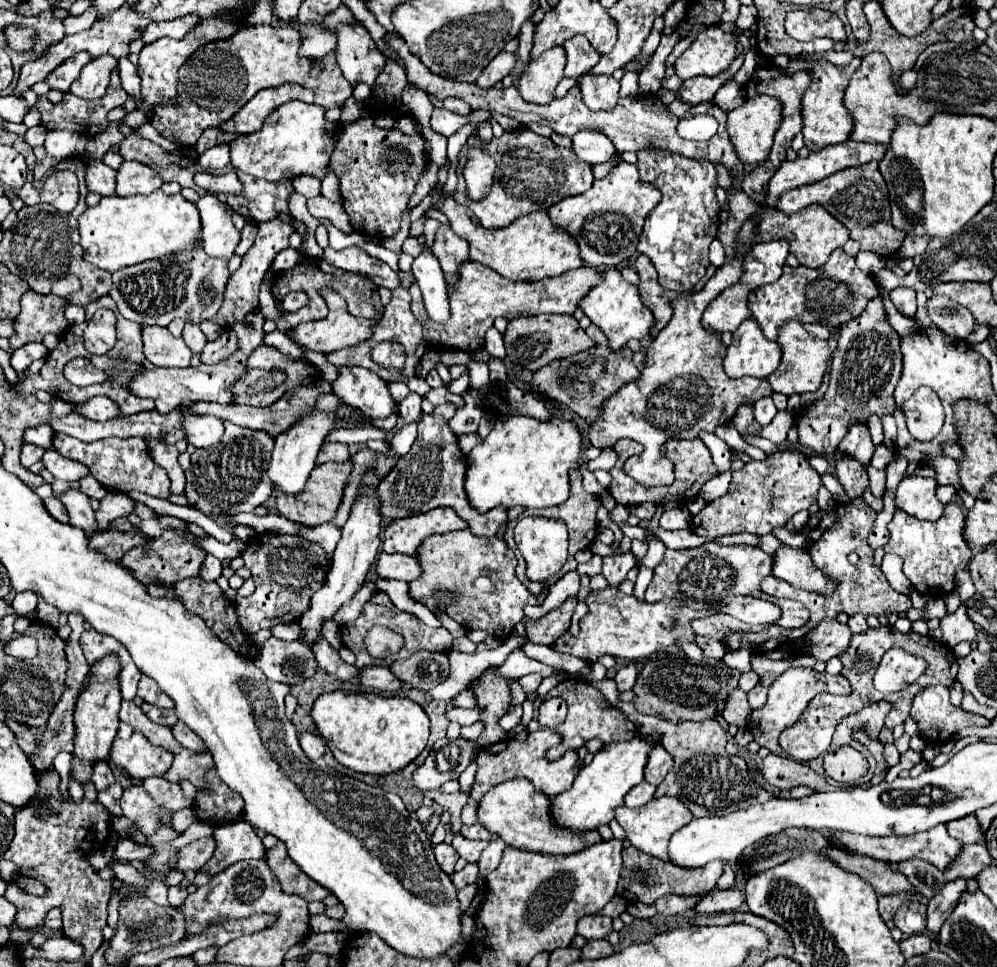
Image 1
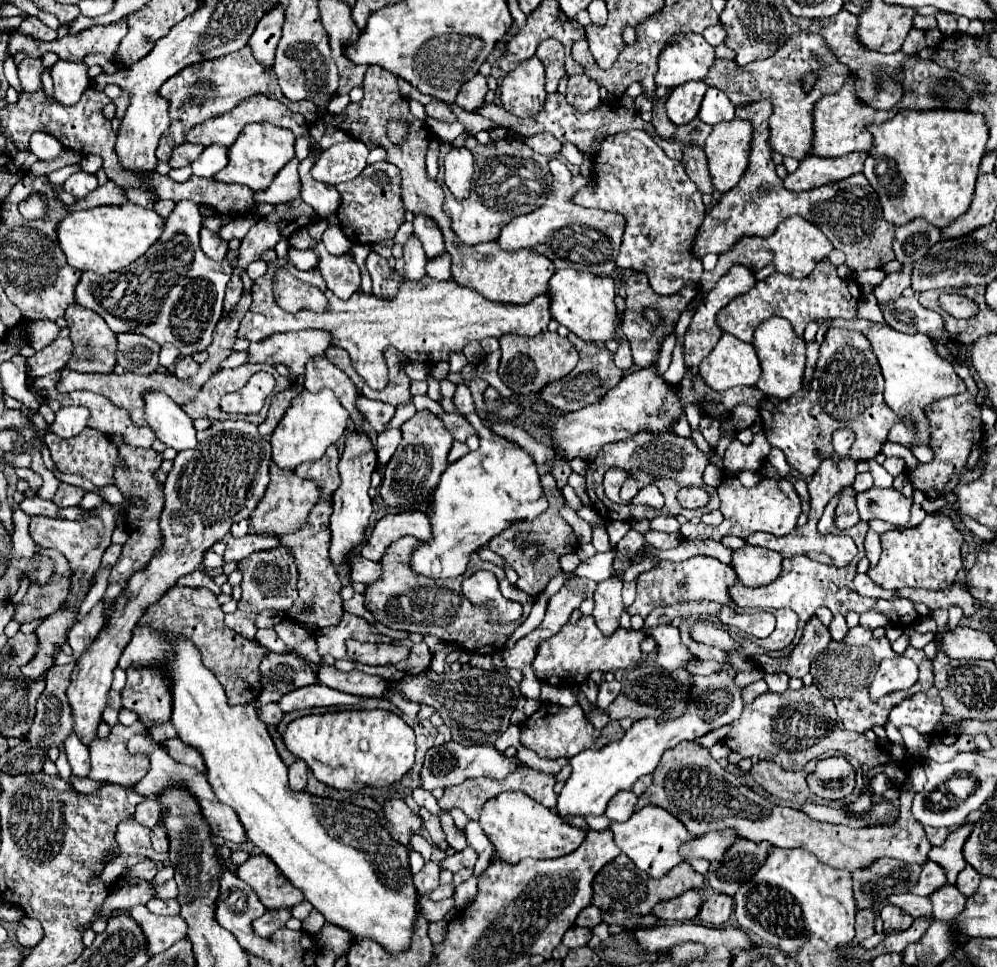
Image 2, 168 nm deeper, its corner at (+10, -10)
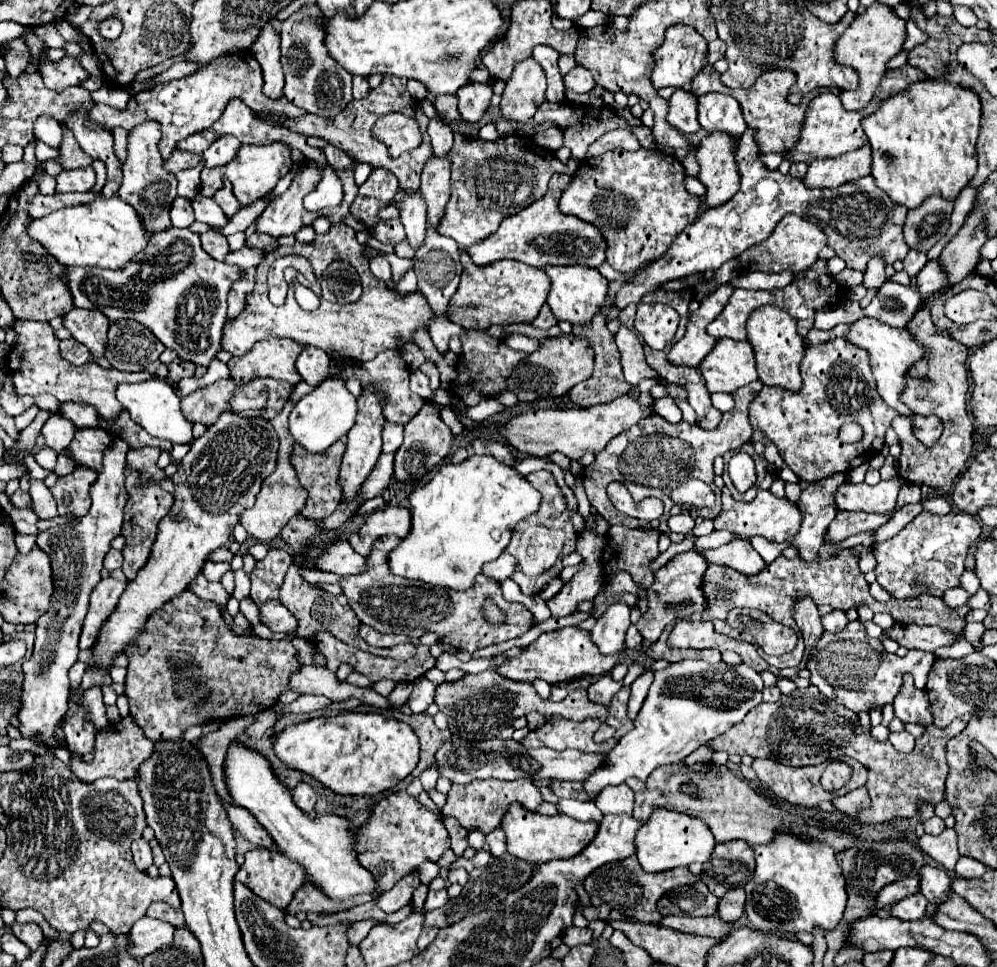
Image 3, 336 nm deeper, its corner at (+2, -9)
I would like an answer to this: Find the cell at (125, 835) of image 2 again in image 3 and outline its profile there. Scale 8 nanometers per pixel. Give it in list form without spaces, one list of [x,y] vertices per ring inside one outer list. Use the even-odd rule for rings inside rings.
[[[138,838],[132,842],[132,856],[134,856],[134,862],[136,862],[136,868],[138,870],[148,870],[148,866],[152,864],[152,848],[148,844],[148,840],[144,838]]]

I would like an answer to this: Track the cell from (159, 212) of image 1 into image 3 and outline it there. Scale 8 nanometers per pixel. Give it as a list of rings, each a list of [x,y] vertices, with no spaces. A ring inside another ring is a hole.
[[[118,194],[112,198],[98,198],[90,204],[80,204],[72,208],[64,208],[52,212],[44,218],[32,220],[28,226],[28,234],[42,242],[44,248],[66,266],[98,266],[118,270],[122,264],[128,264],[138,252],[146,248],[152,238],[142,224],[142,216],[134,212],[130,204],[126,204]]]

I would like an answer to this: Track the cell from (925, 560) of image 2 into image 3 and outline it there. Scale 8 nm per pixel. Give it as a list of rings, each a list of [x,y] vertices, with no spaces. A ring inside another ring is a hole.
[[[920,512],[906,528],[902,528],[894,538],[890,538],[888,542],[876,544],[872,548],[878,566],[876,566],[876,580],[882,588],[886,588],[894,598],[912,598],[918,596],[922,592],[930,592],[932,596],[942,596],[944,590],[954,588],[960,584],[960,576],[966,568],[966,554],[968,548],[974,540],[978,540],[980,536],[980,524],[976,518],[972,518],[970,514],[946,514],[946,516],[936,516],[930,512]]]

